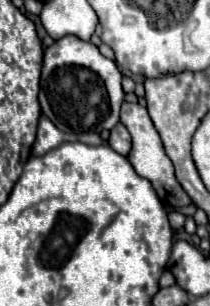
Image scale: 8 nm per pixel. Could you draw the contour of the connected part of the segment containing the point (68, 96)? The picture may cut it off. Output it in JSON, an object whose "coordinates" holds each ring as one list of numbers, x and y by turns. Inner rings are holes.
{"coordinates":[[63,36,43,54,39,102,43,114,63,132,79,134,111,130,119,122,119,108,123,104,121,72,95,44,83,42,77,36]]}

